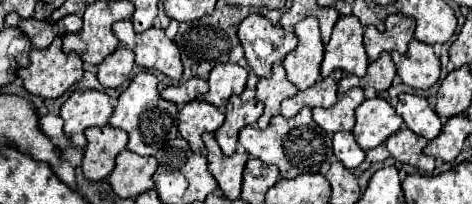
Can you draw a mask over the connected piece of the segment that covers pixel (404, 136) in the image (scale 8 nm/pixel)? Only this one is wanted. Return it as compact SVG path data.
M400 128L398 132L394 132L388 140L386 140L386 146L390 150L390 154L404 162L404 164L412 164L420 170L426 170L426 172L432 172L434 170L434 158L430 156L424 156L424 146L428 144L426 138L420 138L416 136L414 132L410 132L408 128Z

